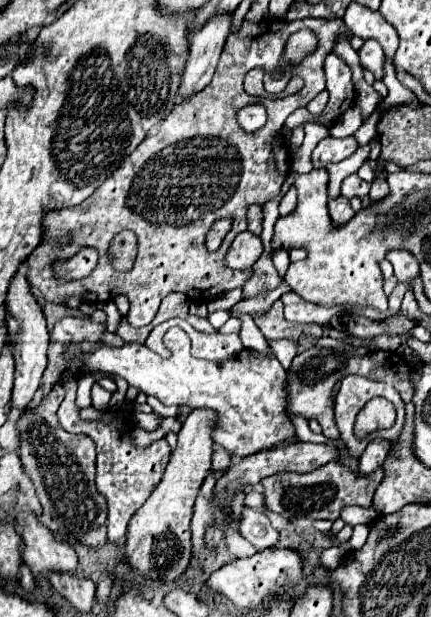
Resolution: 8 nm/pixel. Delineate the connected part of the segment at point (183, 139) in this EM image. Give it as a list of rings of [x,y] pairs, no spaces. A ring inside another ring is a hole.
[[[267,18],[257,24],[243,22],[241,30],[227,38],[213,80],[205,90],[187,102],[177,104],[159,126],[159,132],[147,136],[137,150],[125,158],[125,164],[121,164],[85,202],[75,208],[49,212],[43,220],[45,240],[27,258],[27,280],[49,302],[59,302],[67,296],[87,298],[89,302],[107,302],[125,294],[129,298],[127,320],[133,328],[147,326],[155,318],[161,300],[171,292],[183,292],[191,302],[209,302],[227,290],[241,288],[251,274],[231,274],[225,266],[225,252],[233,238],[247,230],[247,208],[251,204],[265,204],[279,194],[281,184],[291,170],[293,156],[283,142],[273,138],[279,134],[291,112],[307,106],[321,90],[325,90],[323,62],[341,36],[347,40],[353,38],[341,18],[303,18],[295,22]],[[301,28],[313,30],[319,38],[315,54],[307,56],[307,60],[297,66],[297,74],[303,76],[305,88],[283,100],[249,96],[243,90],[245,74],[253,68],[269,72],[271,66],[279,62],[287,38]],[[253,102],[265,106],[267,124],[255,132],[245,132],[237,124],[237,112]],[[207,138],[223,142],[207,142]],[[223,216],[233,218],[233,228],[217,252],[207,252],[205,234],[213,222]],[[121,230],[133,230],[139,240],[137,260],[131,272],[125,274],[115,272],[107,256],[109,242]],[[65,236],[73,236],[73,244],[57,248],[57,238],[61,240]],[[85,246],[93,246],[99,252],[97,268],[81,280],[57,282],[51,270],[53,262],[57,258],[71,258]]]

